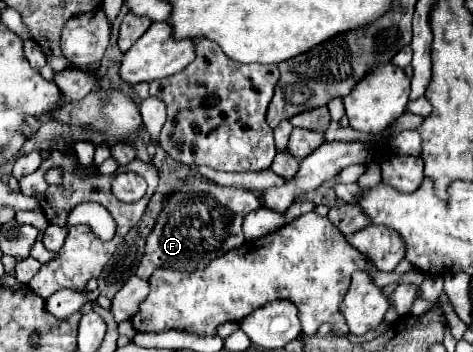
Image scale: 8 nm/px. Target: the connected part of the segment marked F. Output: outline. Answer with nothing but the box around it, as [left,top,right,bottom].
[138,181,260,279]

